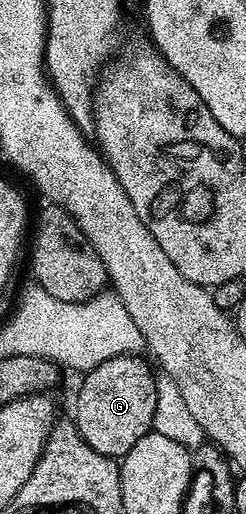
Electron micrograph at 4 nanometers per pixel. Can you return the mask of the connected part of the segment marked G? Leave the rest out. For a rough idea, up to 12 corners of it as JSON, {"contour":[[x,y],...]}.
{"contour":[[123,353],[83,374],[76,430],[122,459],[153,432],[157,374]]}

